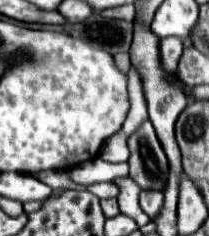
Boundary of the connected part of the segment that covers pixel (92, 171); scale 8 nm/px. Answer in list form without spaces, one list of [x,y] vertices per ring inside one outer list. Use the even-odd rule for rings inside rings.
[[[101,157],[85,161],[83,165],[69,171],[71,181],[77,185],[83,185],[83,187],[87,187],[91,183],[113,181],[115,177],[125,177],[125,175],[129,175],[127,163],[109,163],[103,161]]]

